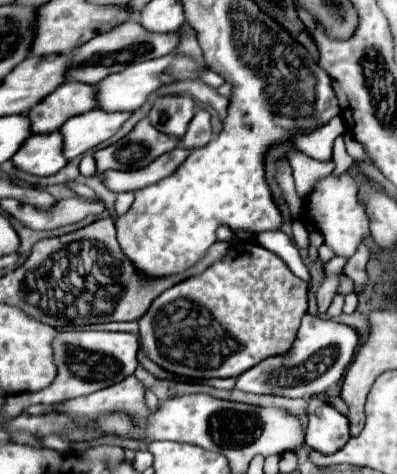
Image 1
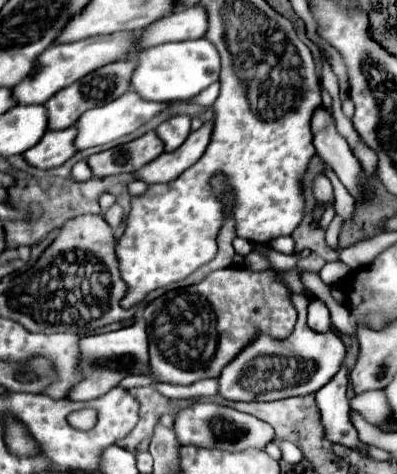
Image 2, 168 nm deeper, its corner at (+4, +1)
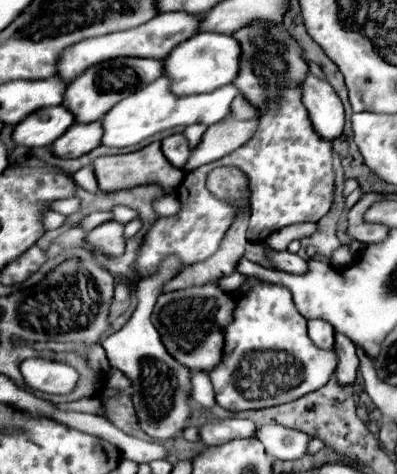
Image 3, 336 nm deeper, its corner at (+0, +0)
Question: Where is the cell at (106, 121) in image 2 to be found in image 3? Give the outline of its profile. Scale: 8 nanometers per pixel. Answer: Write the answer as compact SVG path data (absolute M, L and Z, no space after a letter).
M160 77L148 87L142 87L140 91L134 91L120 103L116 103L104 117L102 117L102 145L106 147L130 147L146 137L166 131L178 125L192 125L192 123L204 123L212 125L230 111L232 99L238 95L234 85L224 85L212 93L202 93L202 95L190 95L190 97L176 97L168 91L168 79Z

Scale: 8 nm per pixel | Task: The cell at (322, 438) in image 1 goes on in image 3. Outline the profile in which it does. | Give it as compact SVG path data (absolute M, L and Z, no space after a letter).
M336 333L336 345L334 345L336 353L338 353L338 369L336 369L336 379L342 387L352 385L356 379L356 369L360 365L358 357L356 357L356 347L352 343L352 339L348 339L346 335Z

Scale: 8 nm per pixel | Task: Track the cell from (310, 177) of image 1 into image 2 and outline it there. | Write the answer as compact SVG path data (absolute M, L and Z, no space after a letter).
M318 176L314 180L314 196L320 200L320 202L334 202L334 188L330 184L330 180L326 176Z

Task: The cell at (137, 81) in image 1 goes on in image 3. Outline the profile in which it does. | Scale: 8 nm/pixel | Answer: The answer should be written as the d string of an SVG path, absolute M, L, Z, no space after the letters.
M198 33L184 43L178 43L164 59L164 75L170 79L170 91L174 95L196 95L196 93L210 93L216 87L232 83L238 71L238 57L240 47L230 35L218 33Z

